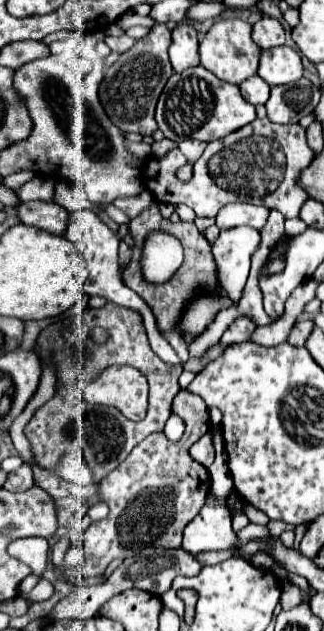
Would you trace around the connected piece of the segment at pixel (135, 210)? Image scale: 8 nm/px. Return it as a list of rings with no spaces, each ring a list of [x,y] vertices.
[[[143,190],[139,196],[127,196],[127,198],[121,198],[121,200],[115,200],[113,204],[123,210],[129,218],[135,218],[141,210],[145,210],[151,202],[153,202],[153,194],[149,190]]]

